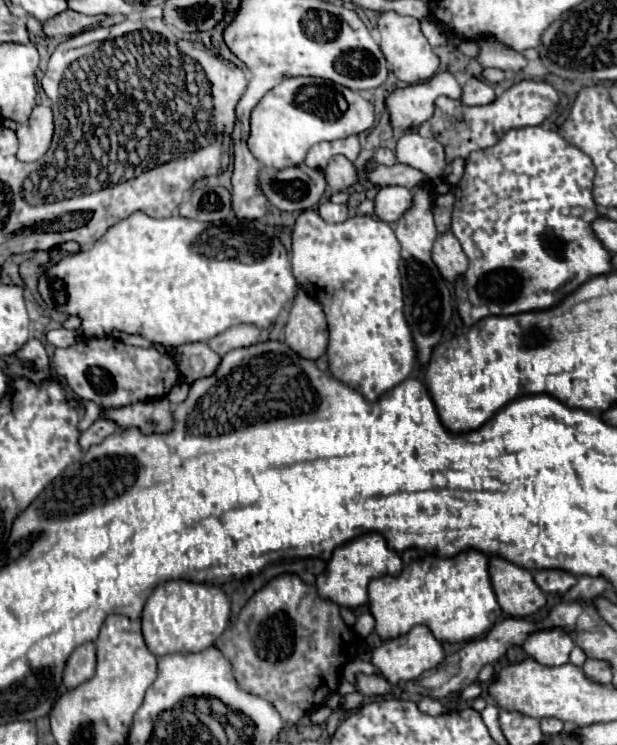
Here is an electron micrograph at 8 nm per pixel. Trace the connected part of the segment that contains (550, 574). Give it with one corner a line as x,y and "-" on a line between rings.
539,570
535,574
535,582
543,592
565,594
577,582
577,578
563,570

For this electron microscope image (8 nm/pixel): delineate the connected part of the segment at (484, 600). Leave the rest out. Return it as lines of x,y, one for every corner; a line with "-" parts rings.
425,556
413,560
409,570
399,576
381,576
369,584
369,610
381,640
403,636
417,624
429,626
433,636
443,642
473,640
489,632
501,618
487,556

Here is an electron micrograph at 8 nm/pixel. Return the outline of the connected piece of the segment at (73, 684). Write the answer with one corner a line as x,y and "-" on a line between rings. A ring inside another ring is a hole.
93,642
81,644
79,648
73,650
65,664
63,684
67,688
77,688
85,680
89,680
89,676
93,676
93,668
95,668
95,644

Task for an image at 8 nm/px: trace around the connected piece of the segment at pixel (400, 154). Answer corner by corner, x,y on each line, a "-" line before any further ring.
405,132
397,140
395,154
401,164
421,170
429,180
441,178
447,166
443,146
435,138
423,138
417,132

